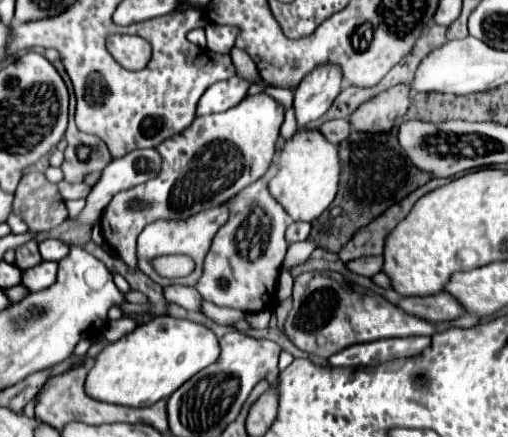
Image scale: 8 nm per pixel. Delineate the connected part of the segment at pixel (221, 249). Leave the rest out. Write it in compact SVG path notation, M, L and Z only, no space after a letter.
M265 177L255 181L255 185L245 187L227 205L231 209L231 217L217 231L205 257L203 275L195 289L205 301L217 307L239 309L243 313L259 313L269 309L275 301L279 267L287 251L285 229L291 219L287 211L275 201L275 197L271 197Z

